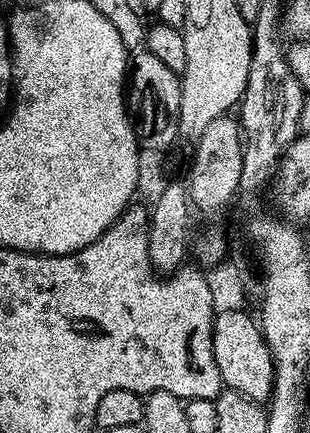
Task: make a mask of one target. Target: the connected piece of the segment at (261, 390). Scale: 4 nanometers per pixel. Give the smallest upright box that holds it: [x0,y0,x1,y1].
[212,309,274,402]

